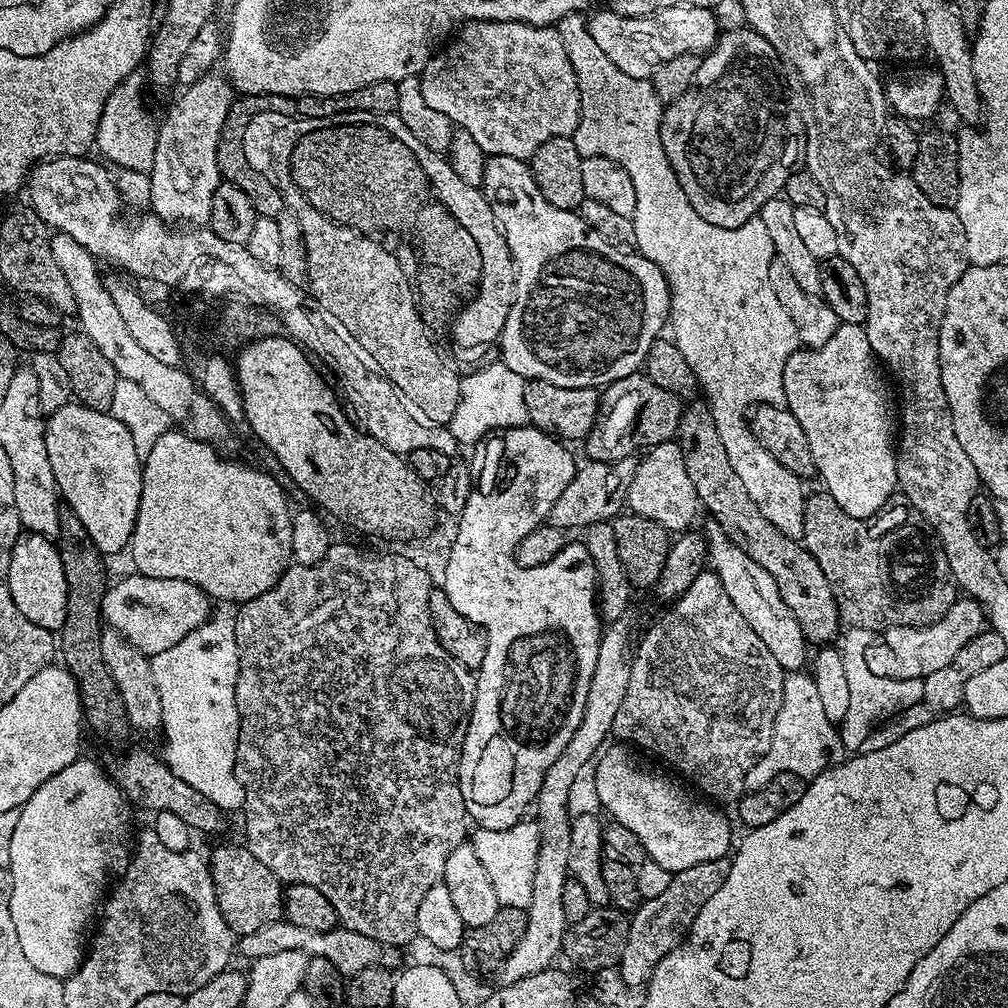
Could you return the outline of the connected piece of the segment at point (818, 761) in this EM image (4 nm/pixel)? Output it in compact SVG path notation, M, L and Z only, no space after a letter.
M804 670L789 671L784 678L782 706L774 718L770 750L766 750L766 754L760 759L764 768L756 764L750 766L744 779L745 789L750 792L758 790L758 786L770 782L770 778L774 778L774 774L779 772L798 774L805 778L814 777L831 768L833 764L839 764L845 752L837 725L832 724L822 711L818 686L814 686L811 675Z

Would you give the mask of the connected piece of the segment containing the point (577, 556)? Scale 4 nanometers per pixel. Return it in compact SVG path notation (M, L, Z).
M531 426L506 428L497 431L487 437L487 444L488 449L485 450L484 457L480 460L480 476L478 472L478 479L475 481L471 494L468 495L468 501L462 510L462 514L458 517L457 524L460 525L456 528L456 537L451 537L450 540L450 547L447 551L448 569L442 587L446 598L450 598L454 610L458 610L458 614L462 614L470 622L480 625L488 635L486 658L482 658L480 667L475 673L476 697L474 698L472 715L468 718L468 729L464 731L464 745L460 755L462 798L466 802L469 817L479 827L489 828L490 830L506 830L507 828L513 828L514 825L525 819L524 811L527 808L529 811L535 805L536 795L542 786L542 778L546 778L546 770L550 770L554 758L558 758L558 754L562 754L563 744L570 742L570 738L574 736L574 727L572 726L566 726L560 732L560 712L567 710L568 696L575 694L576 680L587 682L594 674L594 664L598 662L598 648L602 635L602 617L598 611L596 567L590 558L590 550L586 550L586 546L582 542L576 542L576 544L572 544L572 542L565 543L564 549L555 558L537 568L523 568L523 566L516 563L516 547L522 542L522 538L526 538L526 534L530 534L535 528L539 528L541 524L547 521L554 502L558 502L562 490L566 490L566 486L570 486L570 478L574 478L578 460L575 460L564 449L567 447L557 437L547 436L546 433L540 432L537 428Z

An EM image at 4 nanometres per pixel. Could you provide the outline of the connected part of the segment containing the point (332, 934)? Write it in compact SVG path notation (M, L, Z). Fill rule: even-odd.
M287 918L278 922L270 922L270 926L264 926L253 934L239 937L238 950L248 957L248 960L255 960L269 954L279 954L286 950L298 950L305 952L310 958L326 958L339 970L341 976L347 978L358 974L358 970L366 970L370 966L380 964L383 961L385 945L379 944L374 938L366 938L366 934L358 934L354 930L337 926L326 932L320 930L305 930L302 926L294 926Z

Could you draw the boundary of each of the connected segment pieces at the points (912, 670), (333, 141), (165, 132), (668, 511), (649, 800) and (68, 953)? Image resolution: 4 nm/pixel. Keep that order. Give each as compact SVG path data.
M958 598L938 622L927 624L921 628L914 626L894 626L883 629L881 638L873 639L872 645L863 652L866 666L878 676L888 676L891 679L919 680L934 670L942 670L942 666L950 666L954 654L966 646L978 634L985 631L986 617L984 608L977 600Z
M328 122L323 126L318 126L310 134L306 134L294 146L292 151L292 181L296 183L296 189L300 192L301 197L306 201L306 204L313 207L332 219L334 222L344 224L347 228L354 228L357 232L365 234L380 234L376 232L401 232L402 235L408 236L410 243L416 247L416 252L420 255L420 269L417 270L416 276L414 274L414 293L415 301L419 307L420 319L424 321L429 329L440 328L449 323L452 317L464 307L466 301L475 293L477 285L480 284L480 274L482 270L482 259L478 254L477 243L470 238L469 233L462 228L455 221L455 218L447 212L446 206L440 203L438 199L434 198L425 192L424 179L421 175L424 173L422 166L416 161L415 154L412 153L406 144L398 138L394 138L384 128L381 128L379 123L364 122L368 124L340 124L344 122Z
M209 74L198 82L187 85L184 93L173 102L157 127L157 146L154 149L154 162L149 175L151 211L165 222L179 222L184 226L204 226L210 218L210 202L214 190L222 183L218 170L218 134L227 122L226 114L234 99L234 89L223 75Z
M675 439L649 448L639 457L630 482L627 507L642 518L650 518L650 522L658 522L672 534L693 527L692 519L698 509L696 491L690 474L686 474L686 462L682 462L682 450Z
M616 742L613 748L607 748L599 753L596 760L596 785L601 809L605 813L608 811L611 819L622 822L622 826L638 834L638 842L642 842L649 860L658 862L658 866L666 866L666 870L675 874L690 866L729 855L733 847L732 828L727 818L716 809L719 807L693 794L687 787L679 788L674 781L655 772L639 751L620 742Z
M77 758L73 764L58 770L58 774L54 774L46 782L42 782L42 786L38 786L38 790L34 790L31 798L19 809L18 826L14 829L14 839L10 842L12 888L10 887L8 892L8 905L10 906L10 914L14 918L14 926L18 930L18 940L22 942L22 950L25 951L26 958L30 958L30 962L38 970L42 970L44 974L61 978L71 976L84 963L86 941L89 939L90 929L93 927L94 921L101 911L102 901L105 899L110 885L123 873L124 869L128 866L128 861L134 855L134 832L132 836L133 809L130 807L127 798L121 794L120 787L112 781L111 775L101 765L100 769L94 761L84 759Z

